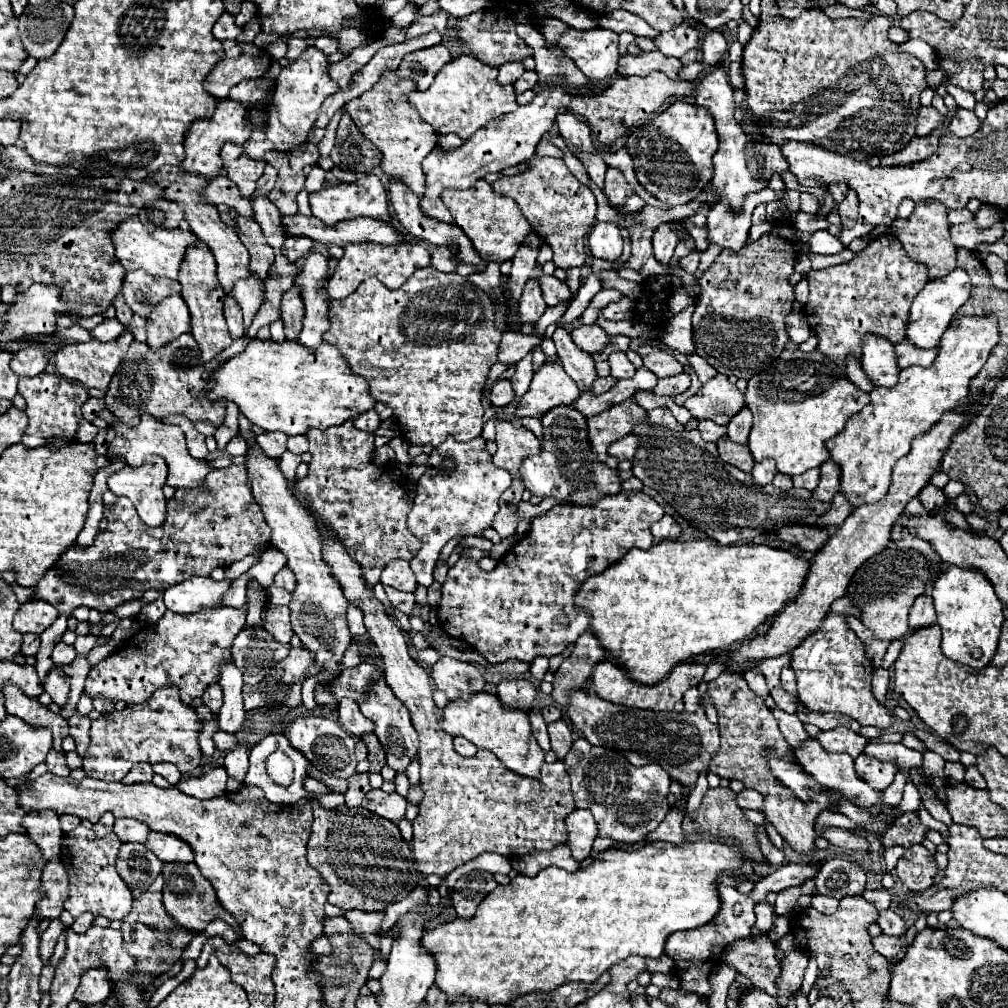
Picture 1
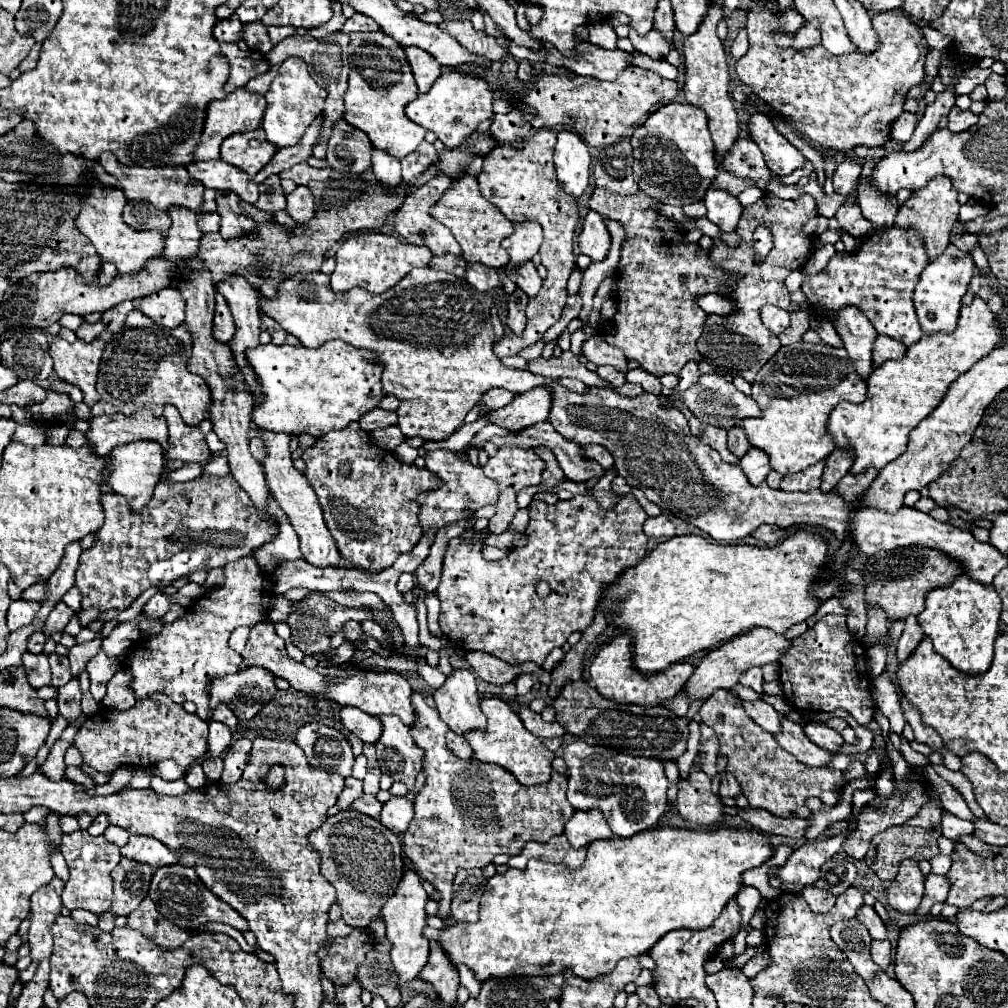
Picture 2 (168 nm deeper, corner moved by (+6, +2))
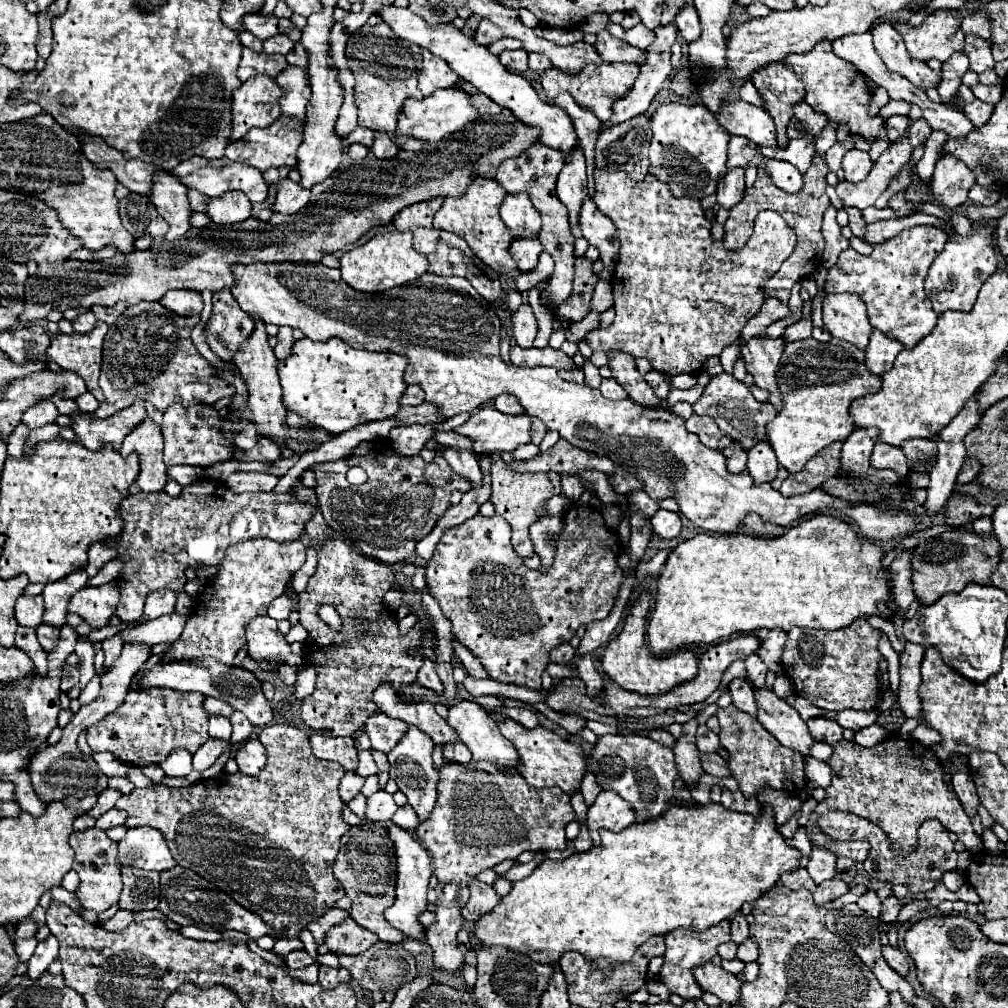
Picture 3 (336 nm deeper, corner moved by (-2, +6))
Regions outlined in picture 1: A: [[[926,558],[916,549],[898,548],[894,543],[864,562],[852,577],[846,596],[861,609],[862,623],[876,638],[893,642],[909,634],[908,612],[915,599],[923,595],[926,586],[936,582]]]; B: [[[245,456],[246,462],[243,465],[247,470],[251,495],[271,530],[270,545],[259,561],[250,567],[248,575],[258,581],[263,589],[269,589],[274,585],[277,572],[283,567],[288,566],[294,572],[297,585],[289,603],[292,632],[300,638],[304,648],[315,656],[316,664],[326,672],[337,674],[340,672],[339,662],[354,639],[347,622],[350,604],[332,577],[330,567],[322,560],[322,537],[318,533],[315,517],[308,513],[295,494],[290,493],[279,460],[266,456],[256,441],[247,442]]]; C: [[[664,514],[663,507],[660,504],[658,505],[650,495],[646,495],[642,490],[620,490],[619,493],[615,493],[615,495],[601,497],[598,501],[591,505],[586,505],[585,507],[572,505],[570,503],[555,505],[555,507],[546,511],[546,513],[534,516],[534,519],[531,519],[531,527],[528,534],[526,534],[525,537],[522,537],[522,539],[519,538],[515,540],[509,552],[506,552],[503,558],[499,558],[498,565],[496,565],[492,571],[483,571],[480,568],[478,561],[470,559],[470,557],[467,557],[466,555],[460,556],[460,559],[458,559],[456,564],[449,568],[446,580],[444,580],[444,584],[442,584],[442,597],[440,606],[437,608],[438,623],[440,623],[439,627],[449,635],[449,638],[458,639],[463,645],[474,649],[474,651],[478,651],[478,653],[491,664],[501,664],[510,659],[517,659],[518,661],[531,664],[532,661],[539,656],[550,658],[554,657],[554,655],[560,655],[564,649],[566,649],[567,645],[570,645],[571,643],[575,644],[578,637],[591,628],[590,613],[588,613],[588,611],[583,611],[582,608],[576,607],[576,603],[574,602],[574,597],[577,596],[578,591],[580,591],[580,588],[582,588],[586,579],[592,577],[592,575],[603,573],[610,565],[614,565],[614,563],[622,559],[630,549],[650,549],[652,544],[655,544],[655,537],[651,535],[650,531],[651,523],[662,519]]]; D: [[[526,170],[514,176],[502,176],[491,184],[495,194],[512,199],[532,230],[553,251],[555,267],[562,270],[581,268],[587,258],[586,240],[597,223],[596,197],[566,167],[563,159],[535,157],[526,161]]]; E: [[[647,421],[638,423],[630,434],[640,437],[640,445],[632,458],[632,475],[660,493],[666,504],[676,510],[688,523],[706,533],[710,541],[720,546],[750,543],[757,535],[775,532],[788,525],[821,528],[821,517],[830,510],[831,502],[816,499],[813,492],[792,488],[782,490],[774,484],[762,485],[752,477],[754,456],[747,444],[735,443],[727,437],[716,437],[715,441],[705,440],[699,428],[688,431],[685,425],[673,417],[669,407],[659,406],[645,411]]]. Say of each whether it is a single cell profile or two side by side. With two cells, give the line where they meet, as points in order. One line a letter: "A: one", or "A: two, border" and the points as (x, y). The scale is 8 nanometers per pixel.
A: one
B: two, border (270, 545), (273, 545), (285, 556), (287, 565)
C: one
D: one
E: two, border (715, 441), (717, 453), (724, 461), (750, 473)

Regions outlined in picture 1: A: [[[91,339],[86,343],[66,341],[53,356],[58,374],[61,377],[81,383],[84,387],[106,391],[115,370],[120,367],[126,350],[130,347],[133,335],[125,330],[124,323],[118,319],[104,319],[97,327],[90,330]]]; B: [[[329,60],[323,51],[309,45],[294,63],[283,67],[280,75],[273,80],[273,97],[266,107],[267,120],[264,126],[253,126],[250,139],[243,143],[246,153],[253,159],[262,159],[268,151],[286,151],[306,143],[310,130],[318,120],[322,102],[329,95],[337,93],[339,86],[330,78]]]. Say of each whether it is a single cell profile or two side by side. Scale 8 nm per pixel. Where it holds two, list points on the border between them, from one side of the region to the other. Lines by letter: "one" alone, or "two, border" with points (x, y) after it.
A: two, border (124, 329), (116, 338), (105, 342), (101, 342), (96, 338), (93, 339)
B: one

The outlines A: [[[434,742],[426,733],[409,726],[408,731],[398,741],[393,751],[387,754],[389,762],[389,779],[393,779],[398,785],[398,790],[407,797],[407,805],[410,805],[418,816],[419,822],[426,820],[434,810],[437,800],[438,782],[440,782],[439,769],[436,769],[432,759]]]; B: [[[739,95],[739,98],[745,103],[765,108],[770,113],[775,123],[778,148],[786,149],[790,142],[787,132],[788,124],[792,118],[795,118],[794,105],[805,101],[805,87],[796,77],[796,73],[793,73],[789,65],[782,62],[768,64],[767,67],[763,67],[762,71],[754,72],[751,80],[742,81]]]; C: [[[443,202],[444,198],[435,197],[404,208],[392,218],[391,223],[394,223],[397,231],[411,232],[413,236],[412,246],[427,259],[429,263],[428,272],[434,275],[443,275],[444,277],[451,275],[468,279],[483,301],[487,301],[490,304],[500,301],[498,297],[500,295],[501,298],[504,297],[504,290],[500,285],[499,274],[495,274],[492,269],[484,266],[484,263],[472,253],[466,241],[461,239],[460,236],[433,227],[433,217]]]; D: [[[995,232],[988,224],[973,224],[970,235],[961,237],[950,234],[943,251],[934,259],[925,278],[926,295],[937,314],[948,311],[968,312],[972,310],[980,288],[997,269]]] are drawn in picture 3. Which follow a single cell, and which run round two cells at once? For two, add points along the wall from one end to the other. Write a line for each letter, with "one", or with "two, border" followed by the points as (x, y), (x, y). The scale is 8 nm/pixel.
A: one
B: two, border (751, 80), (751, 83), (761, 96), (765, 107)
C: one
D: one

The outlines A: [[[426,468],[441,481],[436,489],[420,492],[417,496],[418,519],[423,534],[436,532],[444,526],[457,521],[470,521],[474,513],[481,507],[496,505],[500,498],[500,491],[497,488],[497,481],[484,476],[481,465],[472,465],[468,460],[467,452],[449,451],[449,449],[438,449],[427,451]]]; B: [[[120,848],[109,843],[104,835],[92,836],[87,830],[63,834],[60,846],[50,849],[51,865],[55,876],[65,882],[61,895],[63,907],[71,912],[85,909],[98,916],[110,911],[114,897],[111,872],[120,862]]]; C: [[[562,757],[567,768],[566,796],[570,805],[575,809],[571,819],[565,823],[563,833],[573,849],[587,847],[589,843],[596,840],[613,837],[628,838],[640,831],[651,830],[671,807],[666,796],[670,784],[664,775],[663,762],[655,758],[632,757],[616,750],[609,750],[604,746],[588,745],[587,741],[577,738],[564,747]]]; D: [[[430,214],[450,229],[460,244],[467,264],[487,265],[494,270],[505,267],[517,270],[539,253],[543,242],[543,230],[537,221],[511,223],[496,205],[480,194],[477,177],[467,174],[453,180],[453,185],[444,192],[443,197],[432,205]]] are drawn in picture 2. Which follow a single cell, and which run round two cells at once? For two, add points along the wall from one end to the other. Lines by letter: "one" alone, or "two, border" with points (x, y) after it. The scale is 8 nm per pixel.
A: one
B: two, border (59, 847), (68, 868), (66, 882)
C: two, border (575, 810), (598, 809), (614, 836)
D: two, border (513, 224), (512, 232), (501, 241), (501, 246), (508, 256), (507, 266)

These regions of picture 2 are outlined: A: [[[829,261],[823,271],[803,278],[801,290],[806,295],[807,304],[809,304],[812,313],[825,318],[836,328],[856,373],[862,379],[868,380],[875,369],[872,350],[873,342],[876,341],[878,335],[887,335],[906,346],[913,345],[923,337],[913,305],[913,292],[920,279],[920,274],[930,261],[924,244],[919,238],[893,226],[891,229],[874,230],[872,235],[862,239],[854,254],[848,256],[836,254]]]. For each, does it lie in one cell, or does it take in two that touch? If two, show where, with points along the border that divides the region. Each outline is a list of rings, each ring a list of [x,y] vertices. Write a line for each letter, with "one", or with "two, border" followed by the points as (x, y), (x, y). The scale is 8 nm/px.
A: two, border (832, 323), (834, 317), (843, 308), (852, 305), (867, 318), (878, 334)

